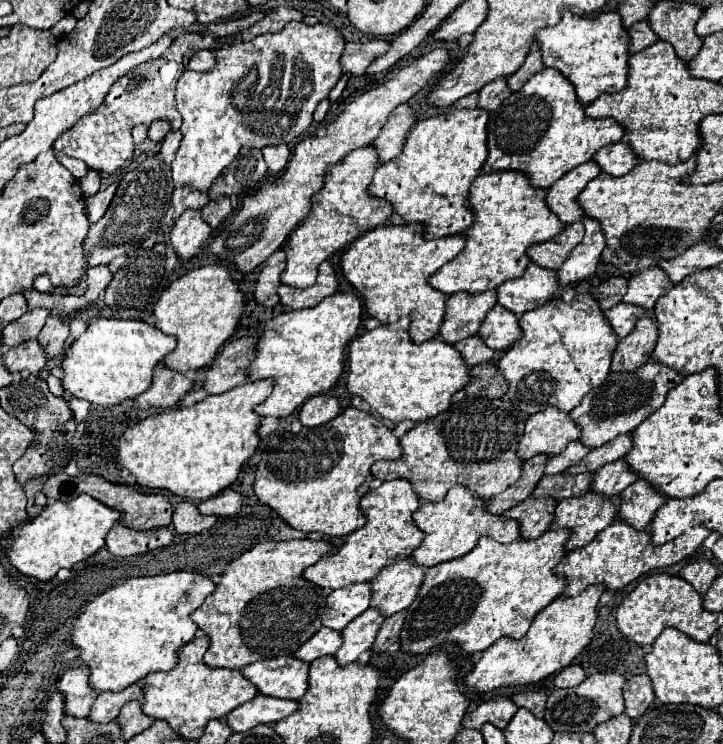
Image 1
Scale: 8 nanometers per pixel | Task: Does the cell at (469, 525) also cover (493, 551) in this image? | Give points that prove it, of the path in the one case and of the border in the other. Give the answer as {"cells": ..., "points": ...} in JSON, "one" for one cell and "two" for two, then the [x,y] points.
{"cells":"two","points":[[427,568],[462,557],[462,555],[474,549],[476,543],[483,536],[491,537],[500,543],[512,543],[512,541],[517,541],[521,538]]}

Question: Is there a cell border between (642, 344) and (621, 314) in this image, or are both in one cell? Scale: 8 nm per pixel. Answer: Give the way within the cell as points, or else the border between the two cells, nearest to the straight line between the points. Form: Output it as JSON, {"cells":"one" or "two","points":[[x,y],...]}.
{"cells":"two","points":[[619,338],[627,337],[628,335],[630,335],[630,333],[633,333],[636,323],[639,321],[639,318],[645,317],[647,314],[651,313]]}

